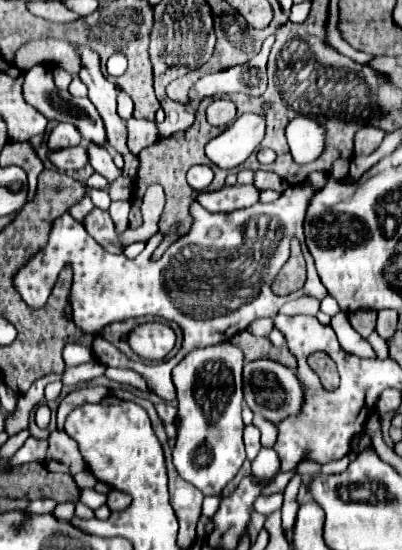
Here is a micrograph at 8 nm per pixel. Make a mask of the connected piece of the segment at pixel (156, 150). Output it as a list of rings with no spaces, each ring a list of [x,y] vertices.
[[[206,98],[202,104],[200,104],[200,112],[196,114],[196,124],[194,128],[190,128],[190,132],[180,132],[180,136],[170,136],[168,140],[158,140],[154,142],[152,146],[146,146],[138,156],[140,156],[140,172],[138,172],[138,178],[134,180],[134,198],[132,198],[132,210],[130,210],[130,226],[132,228],[138,228],[142,224],[142,214],[140,214],[140,202],[142,202],[142,196],[146,192],[146,188],[150,184],[160,184],[166,192],[166,206],[164,206],[164,212],[162,212],[162,218],[160,218],[160,232],[168,234],[166,236],[166,246],[172,244],[176,232],[170,234],[170,228],[180,224],[180,230],[182,234],[188,232],[192,220],[190,220],[190,212],[188,212],[188,206],[194,202],[194,196],[198,194],[194,188],[190,188],[190,184],[186,182],[186,172],[196,166],[196,164],[206,164],[210,166],[212,162],[206,158],[204,154],[204,146],[212,140],[212,132],[216,126],[208,124],[206,120],[206,106],[212,102],[212,98]]]

